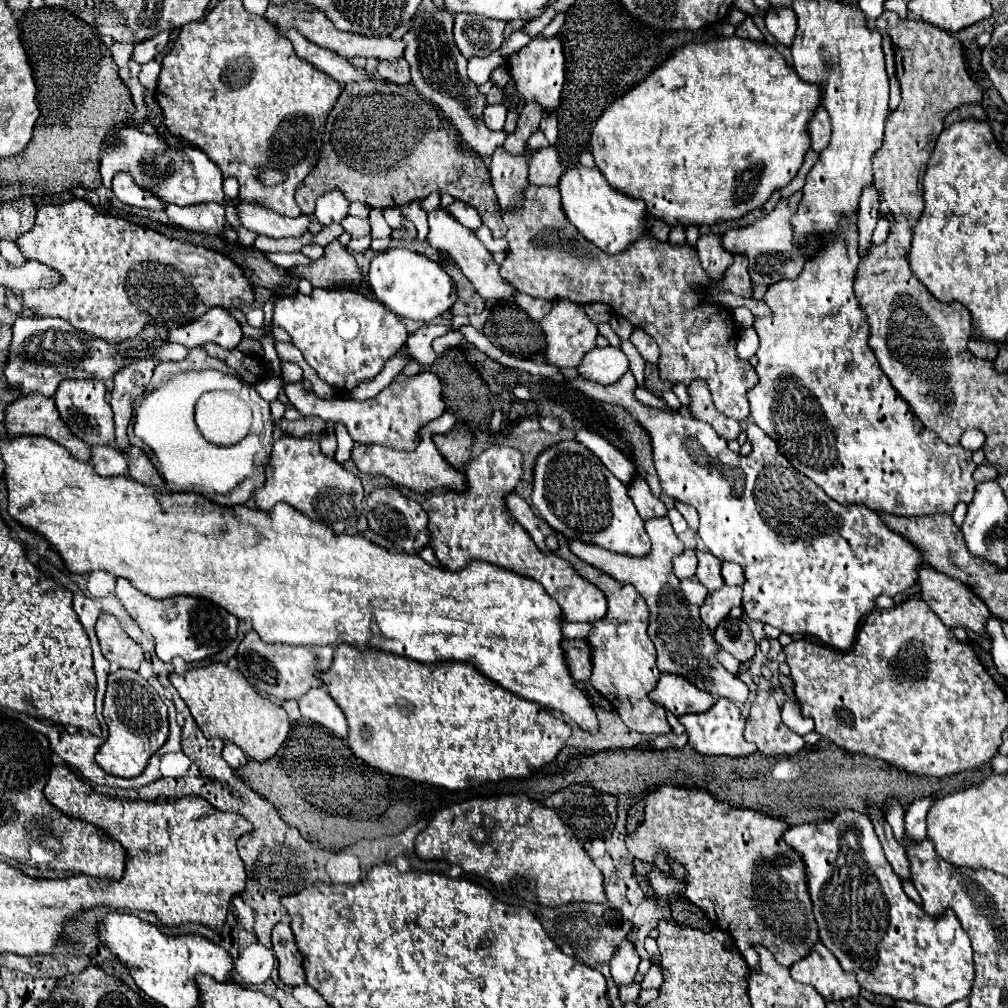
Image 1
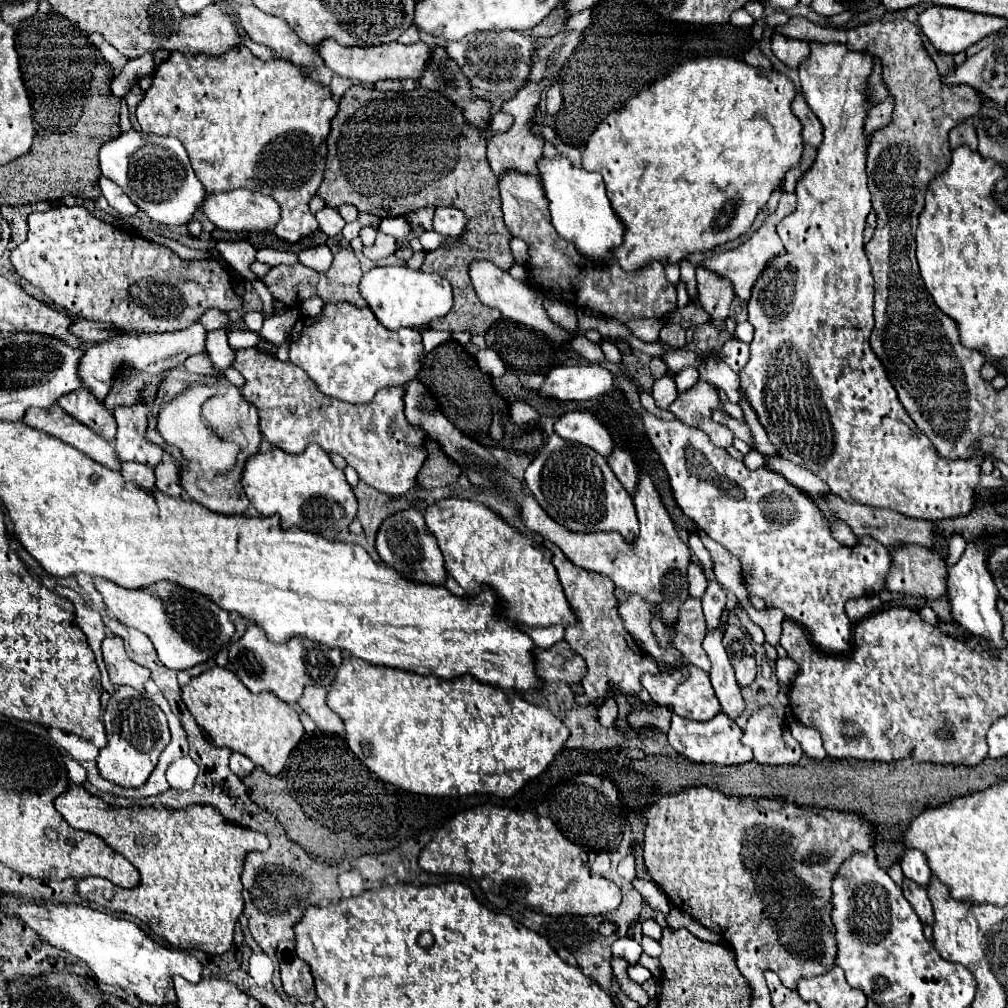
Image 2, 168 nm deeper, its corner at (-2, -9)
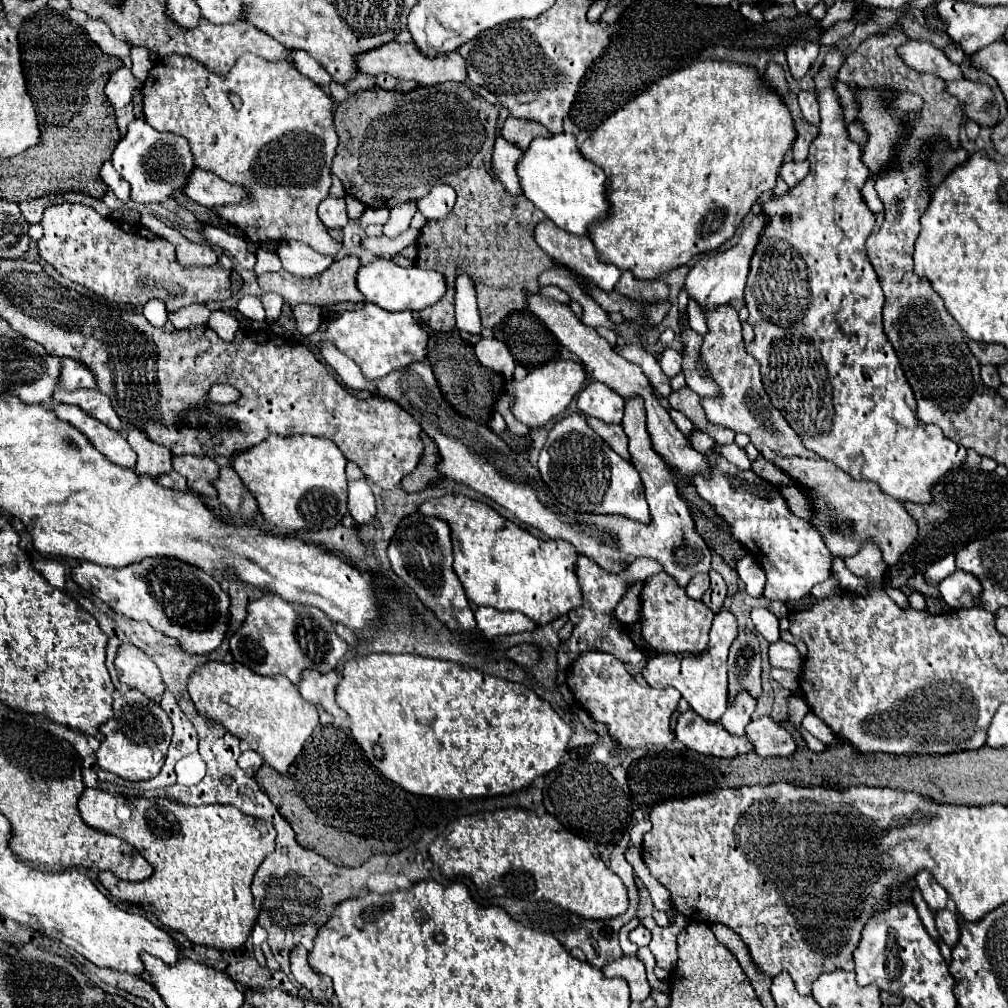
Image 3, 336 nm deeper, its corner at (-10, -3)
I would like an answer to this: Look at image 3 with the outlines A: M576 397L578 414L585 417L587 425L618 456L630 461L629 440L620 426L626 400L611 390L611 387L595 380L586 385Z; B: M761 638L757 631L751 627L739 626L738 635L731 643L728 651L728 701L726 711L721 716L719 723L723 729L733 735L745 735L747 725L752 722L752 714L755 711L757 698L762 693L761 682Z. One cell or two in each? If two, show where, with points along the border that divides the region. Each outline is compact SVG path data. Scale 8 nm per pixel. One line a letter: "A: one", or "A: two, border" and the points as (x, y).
A: two, border (585, 418), (595, 417), (606, 423), (619, 424)
B: two, border (729, 698), (740, 689), (745, 689), (756, 699)

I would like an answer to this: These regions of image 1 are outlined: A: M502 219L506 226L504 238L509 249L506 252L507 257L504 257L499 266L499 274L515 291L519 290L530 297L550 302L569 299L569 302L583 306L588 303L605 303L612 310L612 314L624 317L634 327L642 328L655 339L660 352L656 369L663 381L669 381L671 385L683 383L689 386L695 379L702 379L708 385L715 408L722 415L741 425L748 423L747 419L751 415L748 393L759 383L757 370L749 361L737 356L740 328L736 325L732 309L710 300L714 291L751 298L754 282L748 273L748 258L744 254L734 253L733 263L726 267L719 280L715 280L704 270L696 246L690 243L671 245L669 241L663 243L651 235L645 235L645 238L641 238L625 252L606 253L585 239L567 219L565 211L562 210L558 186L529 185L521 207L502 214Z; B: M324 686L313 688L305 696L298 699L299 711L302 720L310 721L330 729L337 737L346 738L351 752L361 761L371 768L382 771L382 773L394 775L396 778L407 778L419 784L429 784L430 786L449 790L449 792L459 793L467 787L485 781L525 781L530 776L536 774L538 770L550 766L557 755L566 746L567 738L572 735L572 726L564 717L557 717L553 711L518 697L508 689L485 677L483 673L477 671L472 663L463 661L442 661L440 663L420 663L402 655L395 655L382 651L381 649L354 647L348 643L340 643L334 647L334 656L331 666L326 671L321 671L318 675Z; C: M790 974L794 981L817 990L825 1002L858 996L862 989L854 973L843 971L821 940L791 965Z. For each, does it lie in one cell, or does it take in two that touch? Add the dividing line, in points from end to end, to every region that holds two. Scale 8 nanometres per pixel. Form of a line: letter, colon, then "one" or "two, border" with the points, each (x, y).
A: one
B: two, border (325, 685), (328, 694), (345, 717), (347, 738)
C: one

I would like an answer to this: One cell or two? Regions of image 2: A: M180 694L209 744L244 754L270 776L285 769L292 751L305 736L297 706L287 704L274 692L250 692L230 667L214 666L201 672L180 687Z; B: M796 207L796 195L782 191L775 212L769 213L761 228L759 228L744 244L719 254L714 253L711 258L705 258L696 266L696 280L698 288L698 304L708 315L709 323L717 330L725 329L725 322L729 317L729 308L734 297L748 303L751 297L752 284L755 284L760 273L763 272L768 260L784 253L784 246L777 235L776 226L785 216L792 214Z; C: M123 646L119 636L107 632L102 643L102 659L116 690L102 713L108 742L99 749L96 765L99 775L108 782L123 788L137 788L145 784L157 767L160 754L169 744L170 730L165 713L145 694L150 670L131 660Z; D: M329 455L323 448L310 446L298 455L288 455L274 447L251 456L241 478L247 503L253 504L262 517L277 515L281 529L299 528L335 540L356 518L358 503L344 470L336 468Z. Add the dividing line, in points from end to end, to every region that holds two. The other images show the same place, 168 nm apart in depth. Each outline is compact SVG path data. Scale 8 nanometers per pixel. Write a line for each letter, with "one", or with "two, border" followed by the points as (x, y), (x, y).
A: one
B: two, border (699, 265), (724, 278), (731, 285), (734, 296)
C: two, border (116, 687), (134, 687), (144, 693)
D: one

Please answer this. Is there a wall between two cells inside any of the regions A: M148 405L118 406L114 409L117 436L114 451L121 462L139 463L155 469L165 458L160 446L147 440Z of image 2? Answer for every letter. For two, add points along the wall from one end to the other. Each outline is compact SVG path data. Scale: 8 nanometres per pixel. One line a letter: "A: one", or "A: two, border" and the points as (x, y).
A: one

